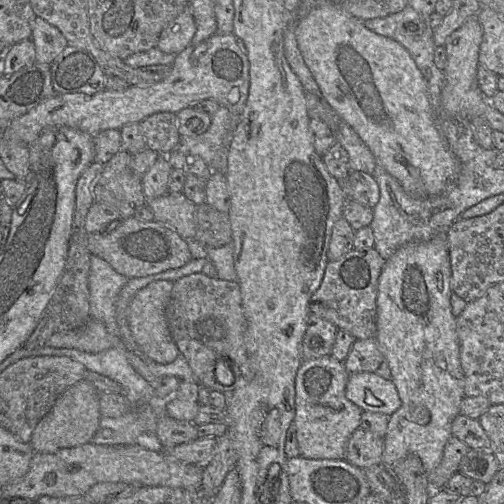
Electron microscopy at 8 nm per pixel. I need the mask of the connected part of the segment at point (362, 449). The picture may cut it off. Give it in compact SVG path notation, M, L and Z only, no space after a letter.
M359 427L347 442L345 459L352 465L365 469L381 464L383 448L383 437Z

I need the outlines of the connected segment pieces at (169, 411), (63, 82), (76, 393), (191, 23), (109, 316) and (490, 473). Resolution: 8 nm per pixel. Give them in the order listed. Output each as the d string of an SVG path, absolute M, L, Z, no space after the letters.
M181 381L178 390L165 401L165 413L169 417L194 423L200 403L198 382Z
M67 46L50 64L55 93L94 94L105 89L106 74L86 50Z
M82 380L66 389L56 400L52 409L36 425L30 446L34 452L53 453L61 449L90 443L99 428L100 393L88 381Z
M187 8L162 31L156 47L164 53L177 55L190 45L196 30L195 19Z
M90 255L89 299L90 319L102 322L107 330L119 335L116 322L116 300L128 278L115 271L97 255Z
M469 449L462 458L458 470L472 480L487 484L499 470L499 463L491 449Z

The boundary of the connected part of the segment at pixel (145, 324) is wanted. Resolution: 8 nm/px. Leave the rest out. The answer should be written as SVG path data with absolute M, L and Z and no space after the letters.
M167 280L149 283L134 295L128 307L128 323L134 340L149 358L160 364L172 363L180 354L166 318L166 307L173 284L174 282Z

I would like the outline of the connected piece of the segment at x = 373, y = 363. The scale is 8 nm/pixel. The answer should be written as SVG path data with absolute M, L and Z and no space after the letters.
M375 338L356 340L346 359L344 365L350 374L358 372L375 372L384 361Z

